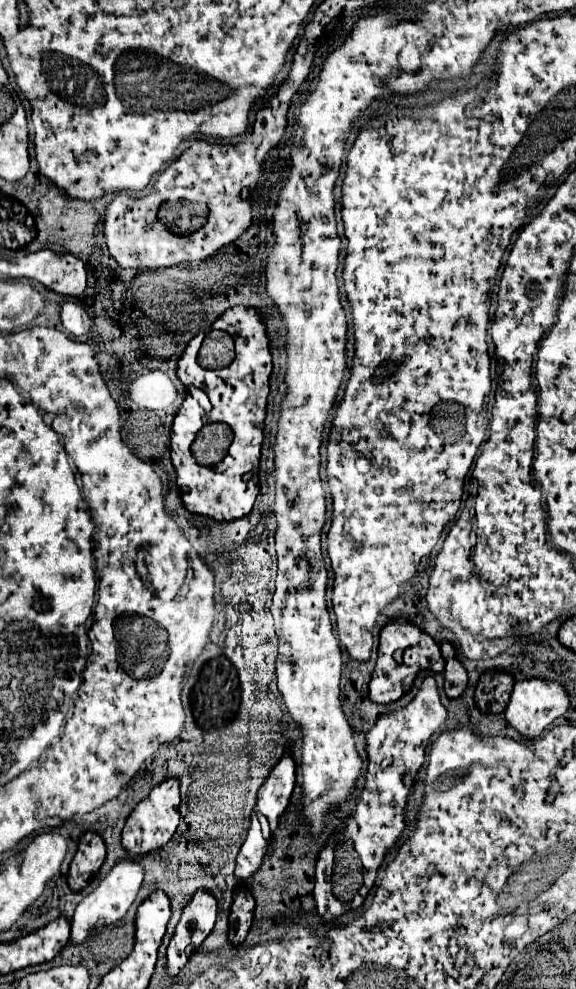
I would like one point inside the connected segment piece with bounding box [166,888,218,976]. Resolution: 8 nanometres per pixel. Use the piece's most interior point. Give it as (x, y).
(198, 917)

